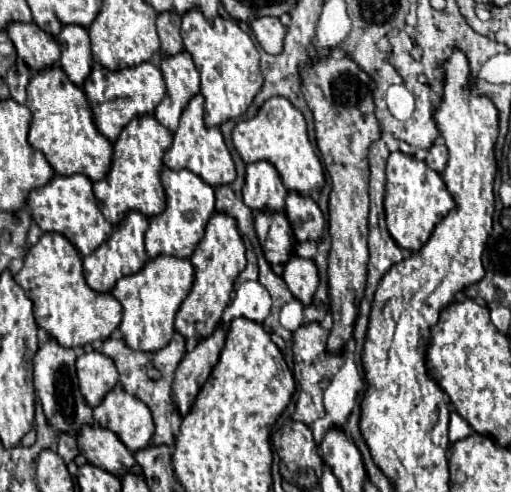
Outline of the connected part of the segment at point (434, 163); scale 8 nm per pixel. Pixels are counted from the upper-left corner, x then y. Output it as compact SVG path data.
M435 144L429 148L429 156L425 158L427 166L431 166L437 174L441 174L447 166L447 148L445 144Z

